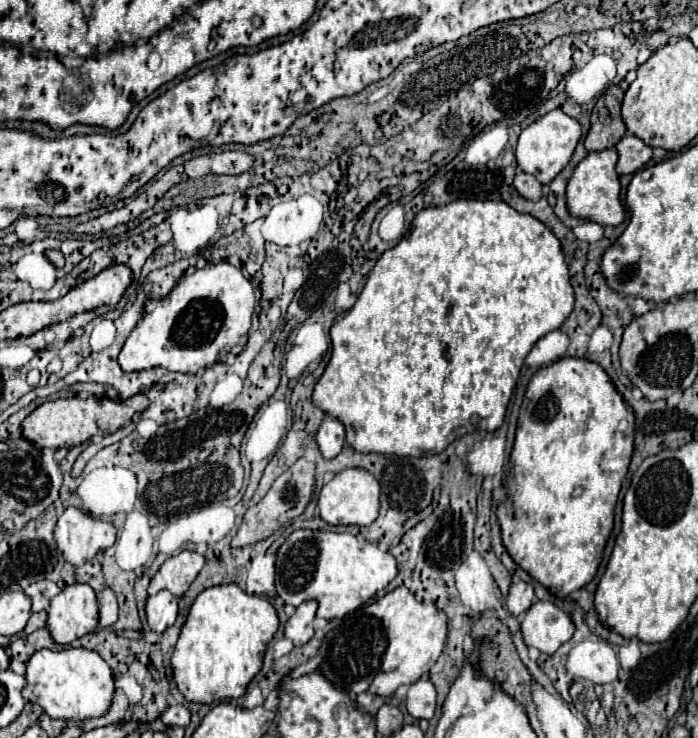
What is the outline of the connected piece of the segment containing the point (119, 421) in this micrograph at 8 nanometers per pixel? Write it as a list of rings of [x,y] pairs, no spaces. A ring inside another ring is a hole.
[[[138,393],[126,400],[110,398],[58,398],[44,402],[22,422],[24,436],[38,448],[72,448],[88,442],[96,434],[112,434],[132,420],[136,412],[142,412],[150,405],[144,394]]]

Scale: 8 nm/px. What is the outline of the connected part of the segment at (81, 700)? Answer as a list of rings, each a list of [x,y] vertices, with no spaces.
[[[42,648],[26,662],[26,688],[24,700],[30,700],[44,708],[50,718],[82,720],[106,714],[110,698],[114,696],[114,674],[102,656],[88,648],[66,648],[52,652]]]

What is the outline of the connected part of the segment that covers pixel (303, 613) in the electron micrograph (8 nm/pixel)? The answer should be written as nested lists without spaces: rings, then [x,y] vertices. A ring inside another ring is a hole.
[[[308,600],[296,608],[296,612],[288,618],[284,626],[284,636],[294,642],[294,646],[306,644],[314,636],[314,616],[316,616],[318,604],[314,600]]]

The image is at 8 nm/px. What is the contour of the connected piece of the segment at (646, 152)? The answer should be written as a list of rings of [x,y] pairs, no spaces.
[[[626,134],[616,144],[616,152],[618,152],[618,162],[616,162],[618,174],[634,174],[652,158],[652,148],[646,146],[634,134]]]

